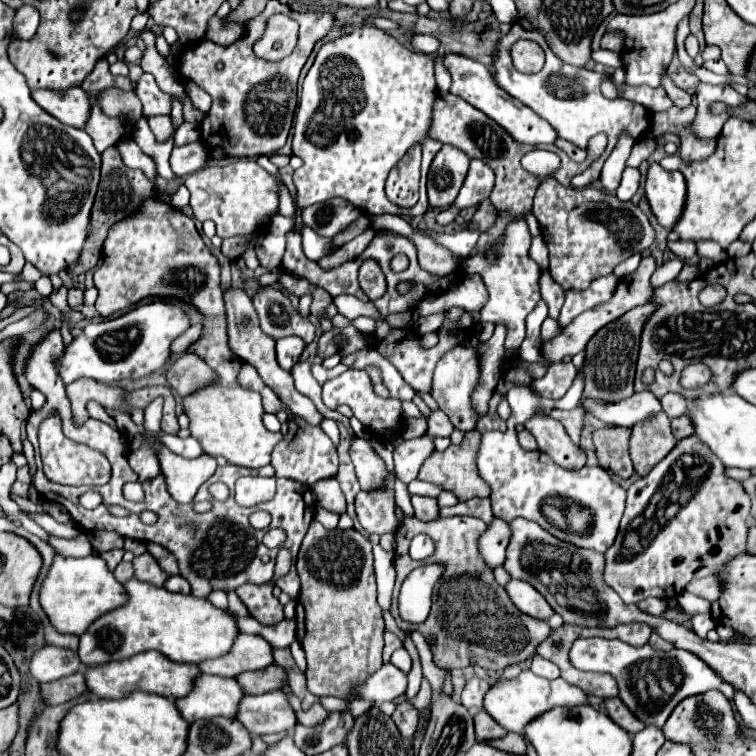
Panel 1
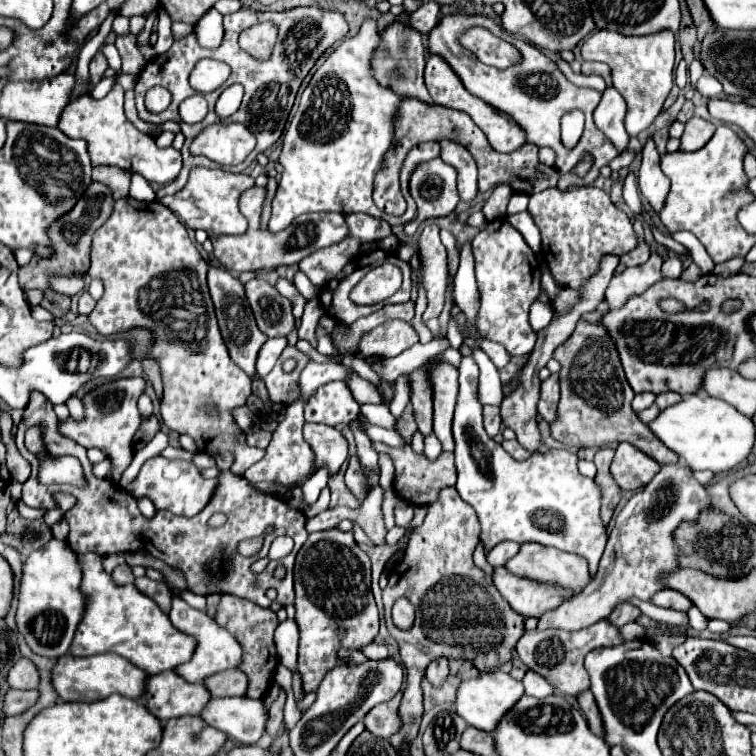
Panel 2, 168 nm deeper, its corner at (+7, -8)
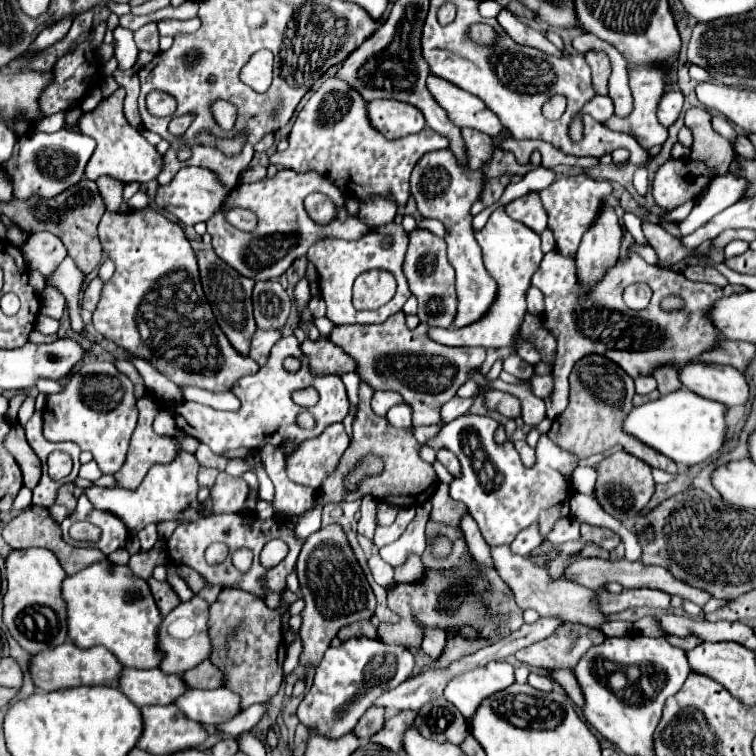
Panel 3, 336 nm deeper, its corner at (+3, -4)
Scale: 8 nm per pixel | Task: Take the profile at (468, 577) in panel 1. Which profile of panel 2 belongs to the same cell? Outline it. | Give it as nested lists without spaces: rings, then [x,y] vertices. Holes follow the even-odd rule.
[[[447,487],[441,491],[441,497],[429,505],[423,525],[419,525],[411,535],[403,561],[395,563],[389,571],[389,583],[383,589],[385,623],[389,635],[399,643],[401,661],[407,671],[407,687],[401,701],[403,731],[389,739],[395,749],[403,739],[413,741],[417,735],[423,713],[419,681],[433,659],[447,657],[471,661],[479,673],[487,673],[511,661],[515,645],[525,633],[525,617],[511,609],[511,605],[497,593],[491,577],[473,563],[479,533],[481,525],[473,507],[459,497],[455,487]],[[401,595],[411,597],[417,611],[411,631],[401,631],[391,621],[393,601]]]

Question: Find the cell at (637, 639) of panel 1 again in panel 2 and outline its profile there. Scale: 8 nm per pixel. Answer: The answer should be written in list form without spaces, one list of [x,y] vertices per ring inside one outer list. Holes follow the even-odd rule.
[[[597,621],[585,629],[579,631],[565,631],[565,629],[533,629],[525,631],[525,635],[517,643],[517,655],[521,661],[535,673],[543,675],[557,693],[569,695],[569,697],[579,697],[583,691],[591,689],[589,675],[583,667],[583,659],[591,649],[597,647],[613,647],[625,643],[619,627],[615,627],[609,621]]]

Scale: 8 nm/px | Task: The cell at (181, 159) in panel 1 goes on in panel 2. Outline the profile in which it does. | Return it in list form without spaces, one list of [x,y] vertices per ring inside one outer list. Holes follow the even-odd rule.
[[[115,85],[111,93],[105,95],[103,99],[93,99],[91,95],[79,95],[65,107],[59,121],[59,129],[73,139],[87,141],[87,151],[93,165],[115,165],[131,173],[141,173],[149,183],[165,185],[173,181],[183,167],[181,151],[173,147],[159,149],[151,137],[139,139],[139,131],[123,113],[123,93],[125,91],[119,85]]]

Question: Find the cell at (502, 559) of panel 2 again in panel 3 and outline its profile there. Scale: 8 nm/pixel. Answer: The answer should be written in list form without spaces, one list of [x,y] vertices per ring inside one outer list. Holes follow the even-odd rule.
[[[531,525],[531,527],[523,529],[523,531],[515,537],[515,541],[511,543],[511,549],[513,549],[513,553],[529,555],[529,553],[531,553],[535,547],[539,547],[541,543],[543,543],[543,535],[541,535],[539,527],[537,527],[537,525]]]

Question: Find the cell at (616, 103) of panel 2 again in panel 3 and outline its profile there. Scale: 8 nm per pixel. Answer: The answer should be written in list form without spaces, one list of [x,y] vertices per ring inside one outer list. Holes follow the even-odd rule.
[[[597,95],[597,97],[593,97],[591,101],[587,101],[583,105],[583,113],[591,115],[595,121],[603,123],[605,119],[609,119],[613,115],[613,101],[609,97]]]

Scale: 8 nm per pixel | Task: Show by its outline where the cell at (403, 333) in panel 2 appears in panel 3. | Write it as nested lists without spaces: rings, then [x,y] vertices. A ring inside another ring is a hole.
[[[395,313],[377,325],[337,325],[329,339],[355,361],[355,373],[375,391],[397,391],[413,407],[413,425],[435,425],[445,401],[467,381],[469,371],[481,367],[485,349],[453,349],[437,345],[427,337],[427,325],[407,329],[405,313]]]

